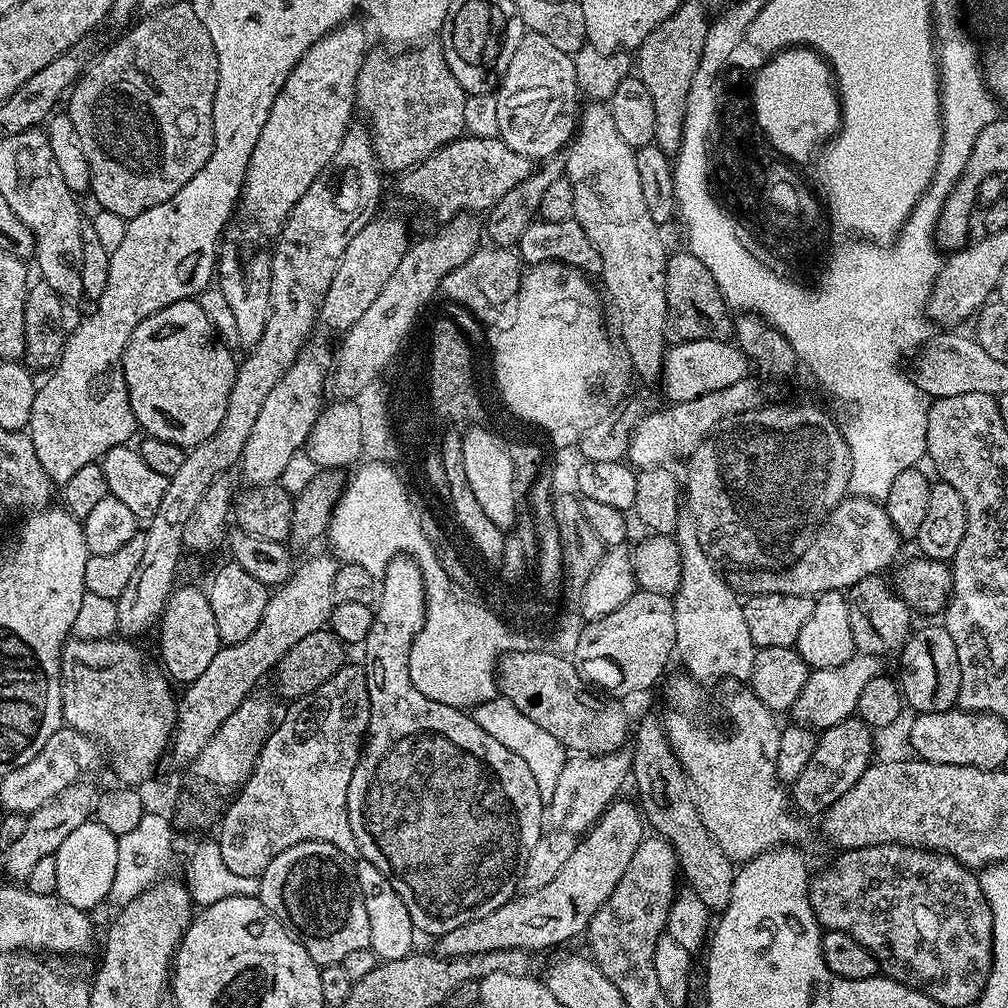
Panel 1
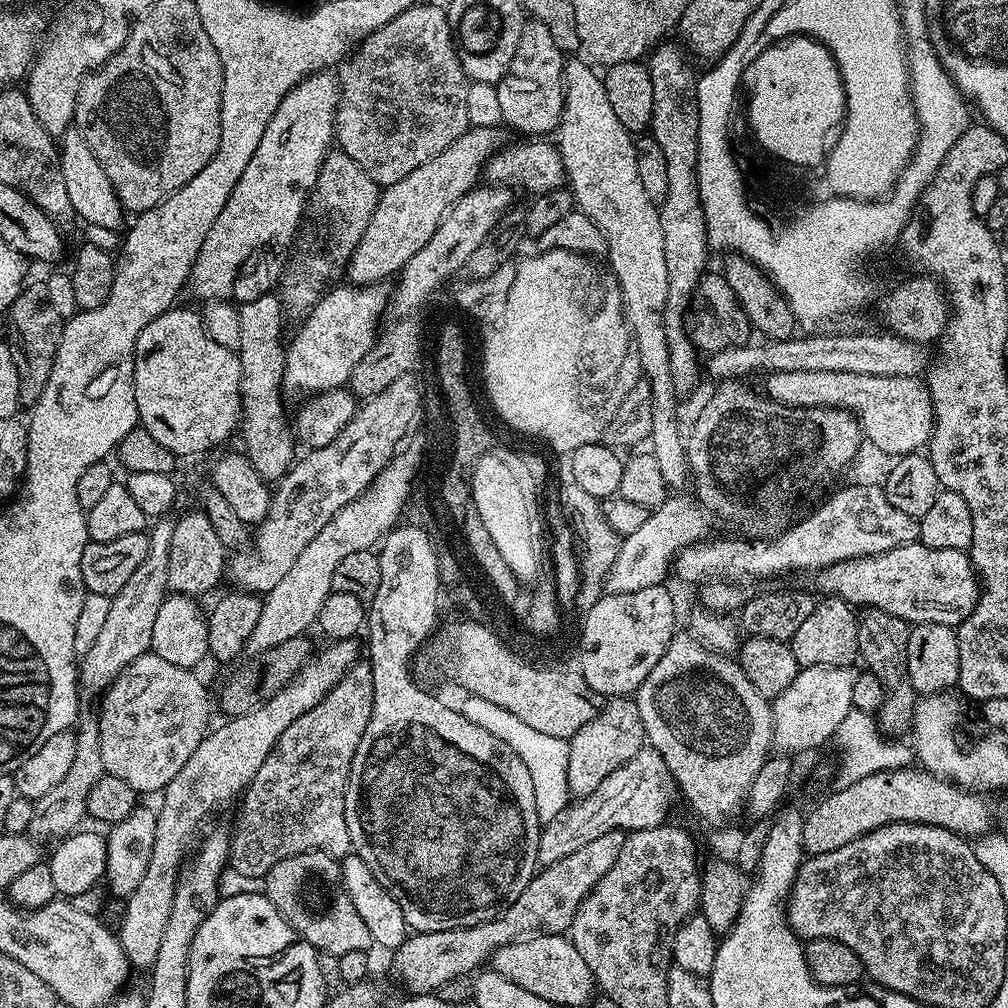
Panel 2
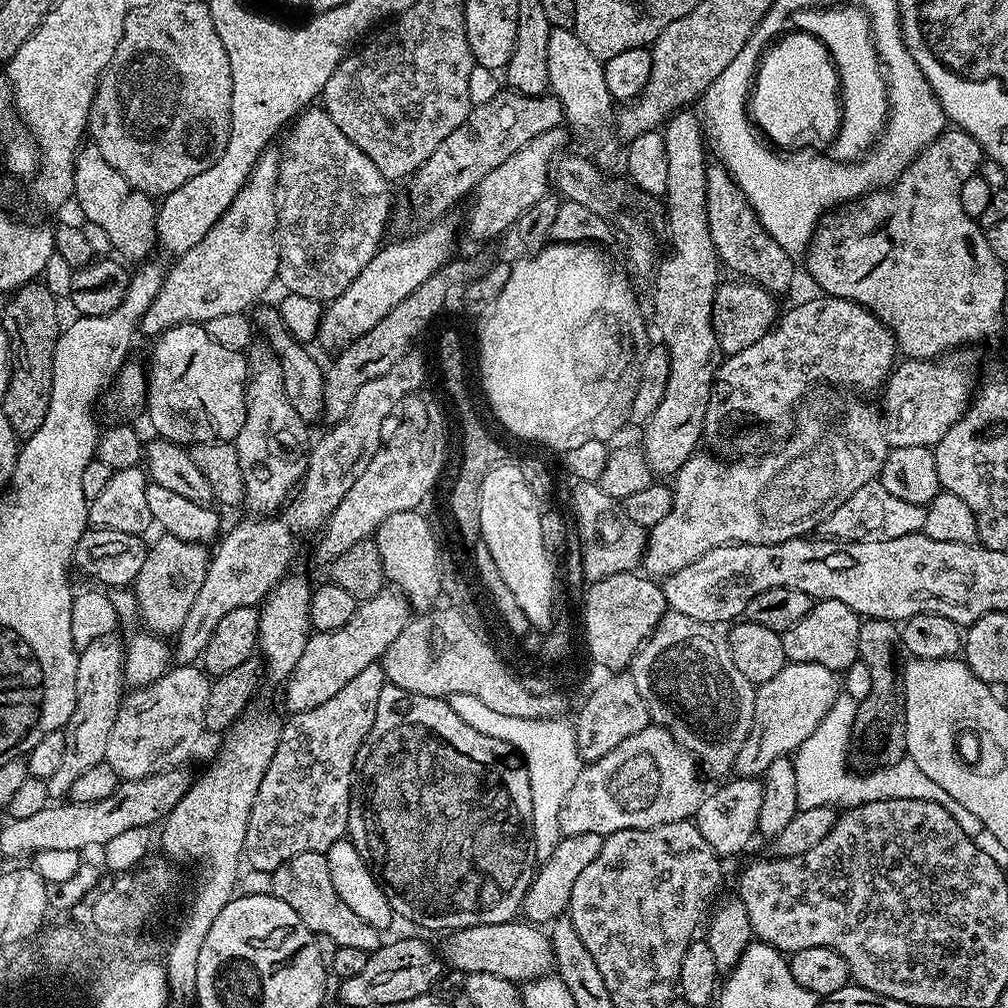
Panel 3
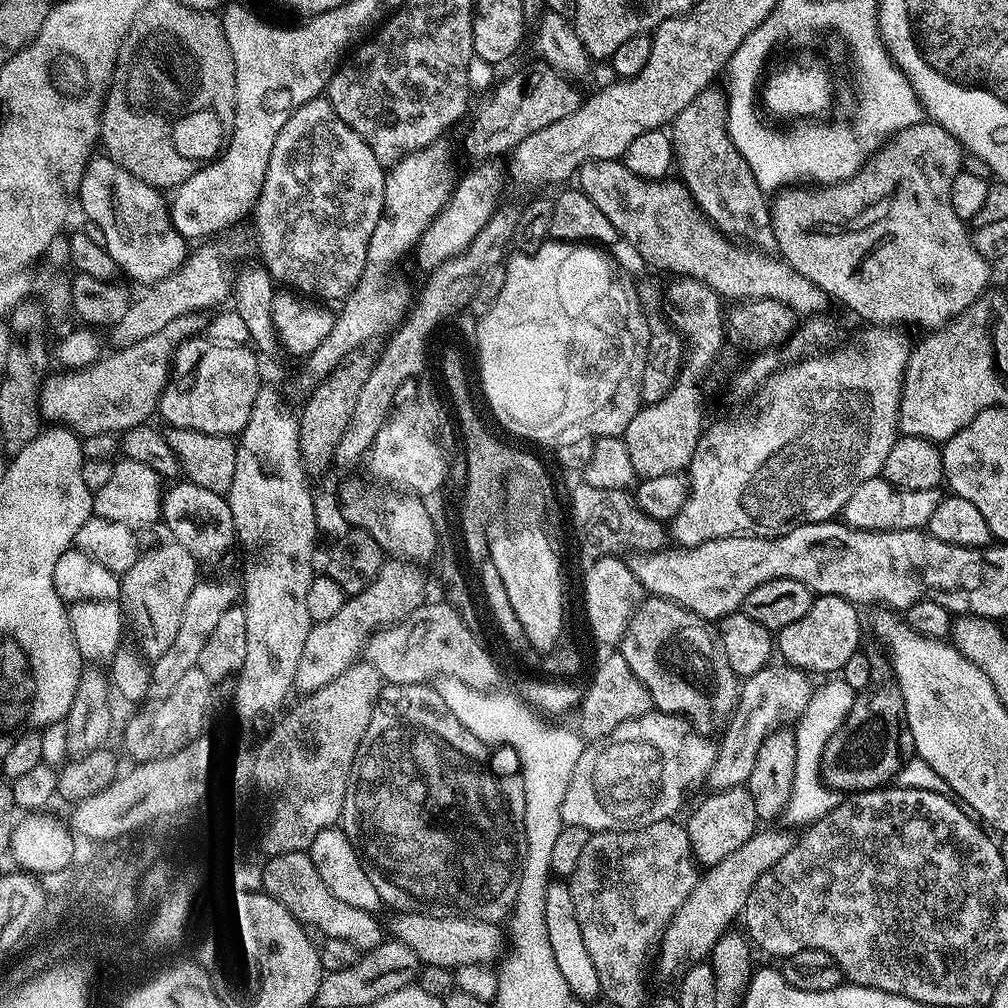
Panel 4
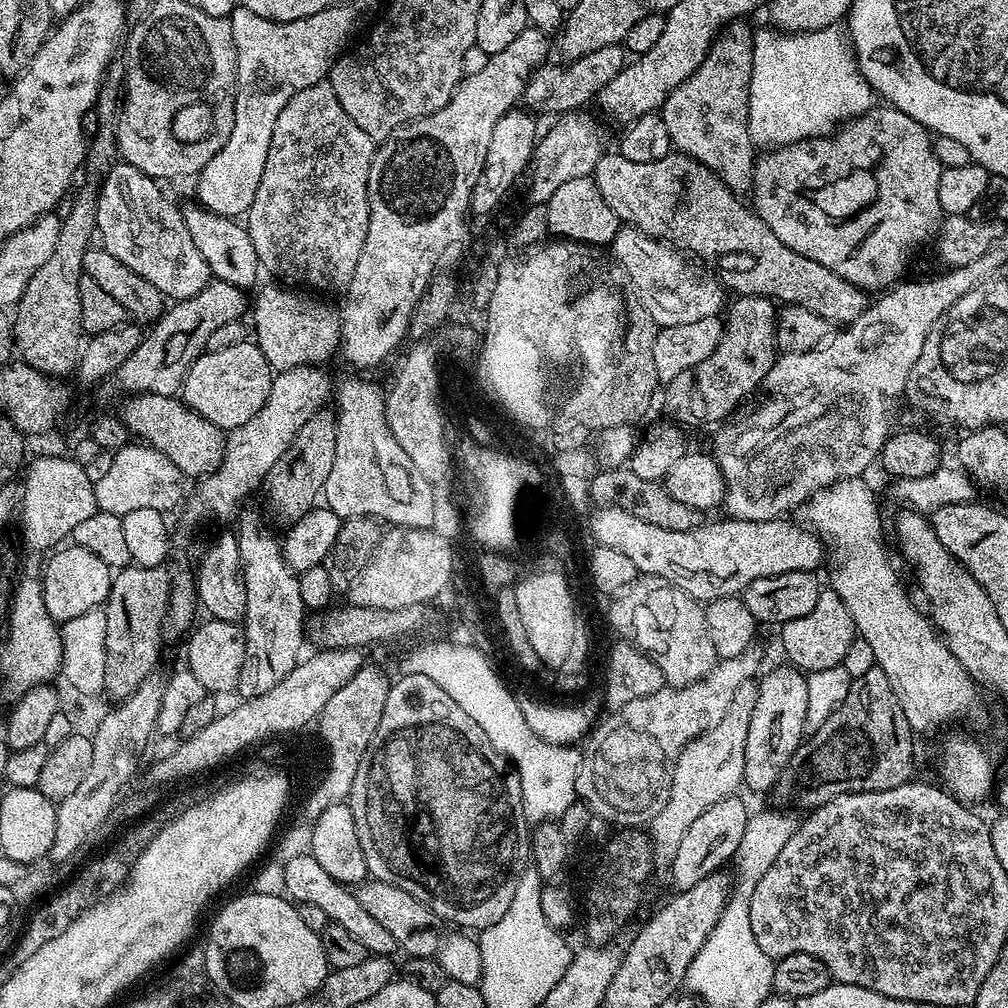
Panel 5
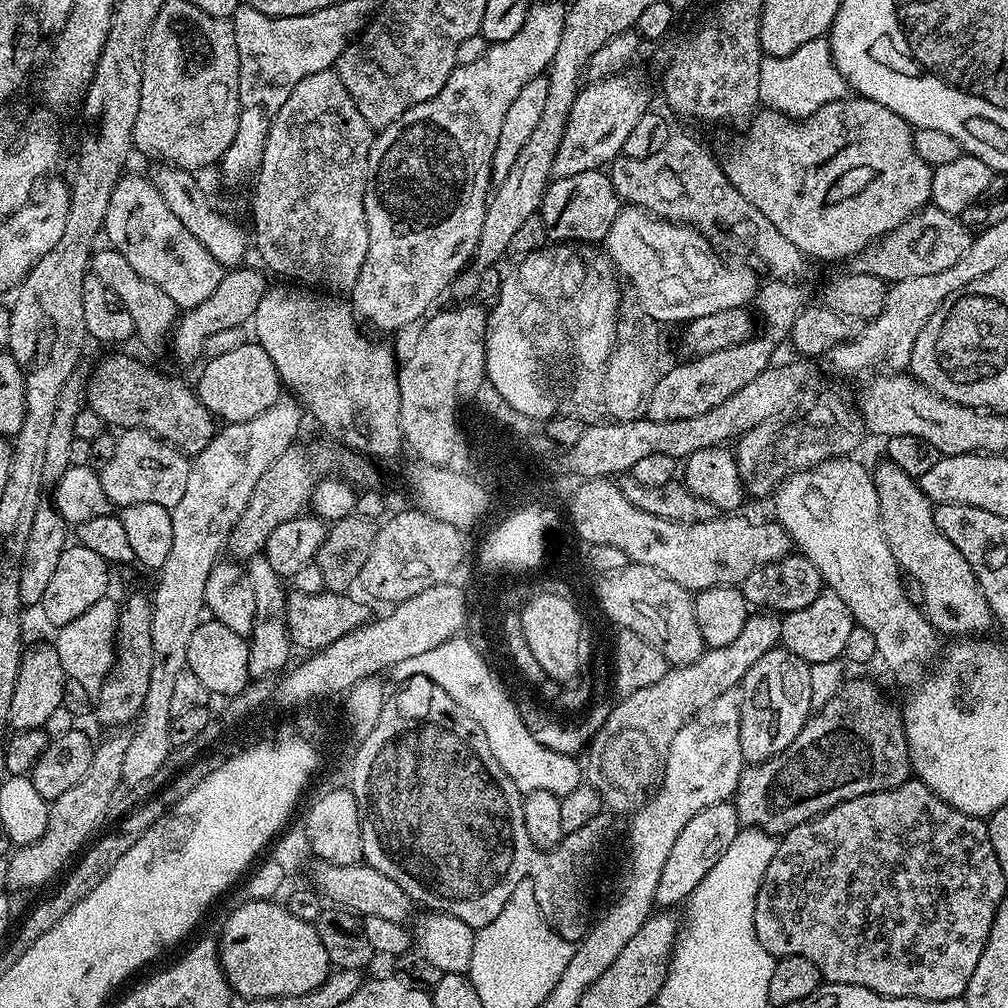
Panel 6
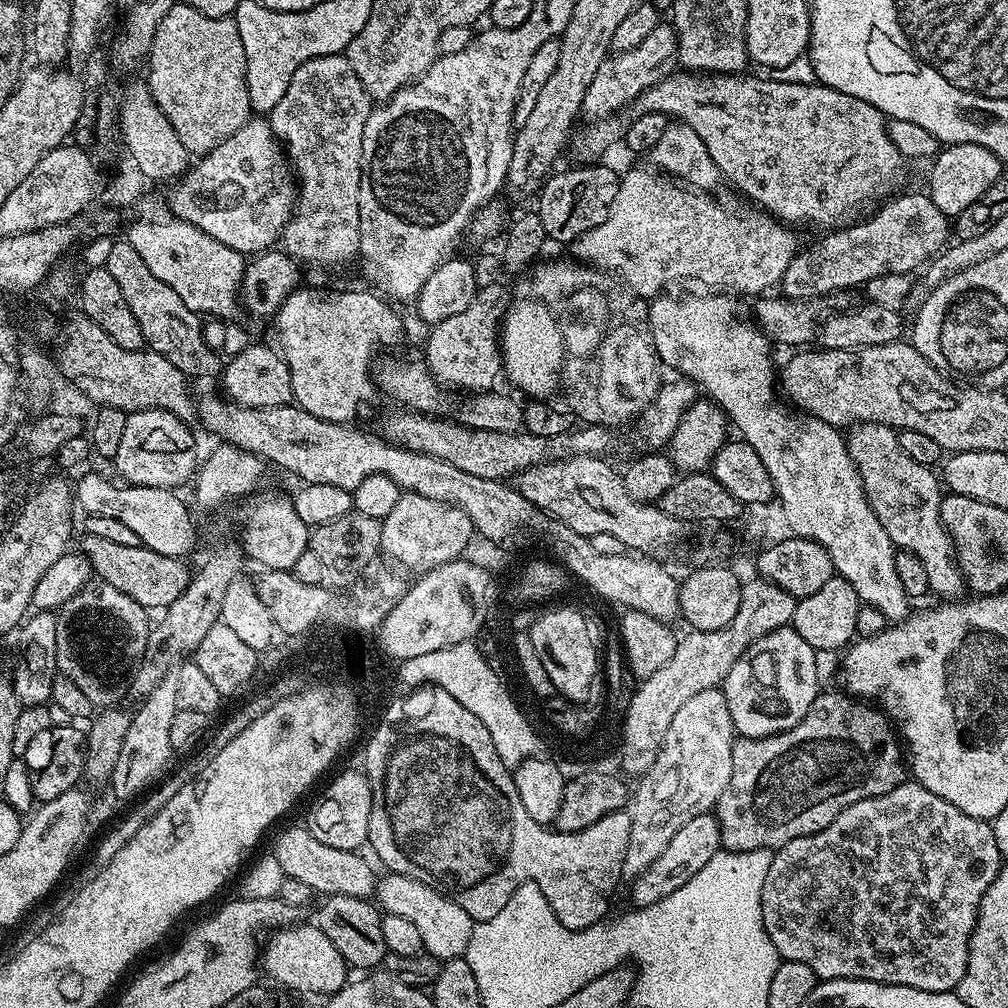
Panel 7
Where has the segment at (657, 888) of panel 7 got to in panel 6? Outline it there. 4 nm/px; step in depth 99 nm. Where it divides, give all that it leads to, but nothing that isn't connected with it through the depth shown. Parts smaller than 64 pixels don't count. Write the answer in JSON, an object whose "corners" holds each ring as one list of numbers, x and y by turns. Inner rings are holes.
{"corners":[[721,802,714,806,706,806,706,810,698,810,690,822,686,822,686,830,678,834,678,839,674,842,670,850,670,858,666,858,666,866,662,870,662,879,658,881,658,890,656,891,656,904,660,906,672,906,668,904,683,905,688,899,688,895,710,874,714,862,726,854,730,847,730,842,739,834,742,825,736,805,732,802]]}

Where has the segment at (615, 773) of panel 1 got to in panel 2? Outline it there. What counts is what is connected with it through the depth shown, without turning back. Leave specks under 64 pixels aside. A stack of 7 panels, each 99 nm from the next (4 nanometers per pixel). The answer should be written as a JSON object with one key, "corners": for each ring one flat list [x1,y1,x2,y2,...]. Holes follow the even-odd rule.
{"corners":[[612,698,608,704,599,709,578,734,574,734,568,741,568,791,573,797,589,796,602,786,602,778,614,774,618,766,630,762,634,754,638,754,646,746,646,737,642,718,638,714,638,706,632,698]]}

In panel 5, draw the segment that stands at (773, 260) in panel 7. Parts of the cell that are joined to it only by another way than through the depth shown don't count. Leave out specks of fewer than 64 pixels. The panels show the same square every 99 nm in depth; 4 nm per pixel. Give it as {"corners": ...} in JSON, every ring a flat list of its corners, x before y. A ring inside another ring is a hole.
{"corners":[[624,226,612,239,610,252,616,263,624,269,631,291,640,299,650,318,660,328,687,326,689,322,720,316,725,311,724,285,711,271,693,262,683,251,677,250,673,245,655,240,653,236,647,236,637,228]]}

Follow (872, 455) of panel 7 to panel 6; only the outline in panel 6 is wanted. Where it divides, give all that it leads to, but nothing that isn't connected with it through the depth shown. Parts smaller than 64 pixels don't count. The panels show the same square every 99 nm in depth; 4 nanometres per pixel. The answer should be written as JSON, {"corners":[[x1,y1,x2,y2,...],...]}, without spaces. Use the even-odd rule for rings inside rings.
{"corners":[[881,462,874,468,874,479,878,490,878,506,882,534,890,542,890,554,894,554,896,563,911,579,922,586,924,603,922,611,937,633,948,635,948,638,968,638,973,634,984,634,994,617,970,562,962,558,958,546,938,530,934,522,936,509,931,500,920,489,917,477,906,474,898,466]]}

